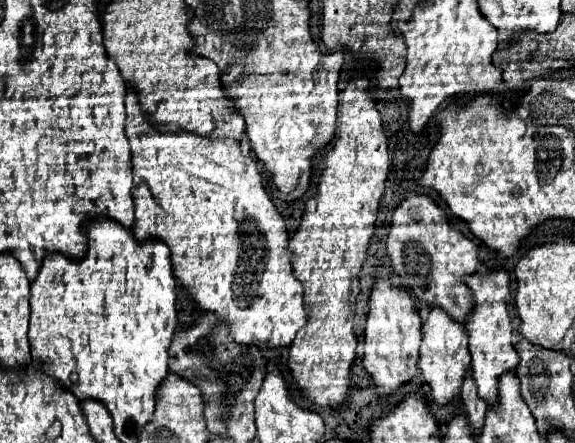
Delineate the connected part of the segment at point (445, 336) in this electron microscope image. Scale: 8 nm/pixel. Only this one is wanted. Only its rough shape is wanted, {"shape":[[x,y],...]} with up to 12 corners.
{"shape":[[432,308],[420,370],[438,406],[460,396],[470,370],[468,332]]}

